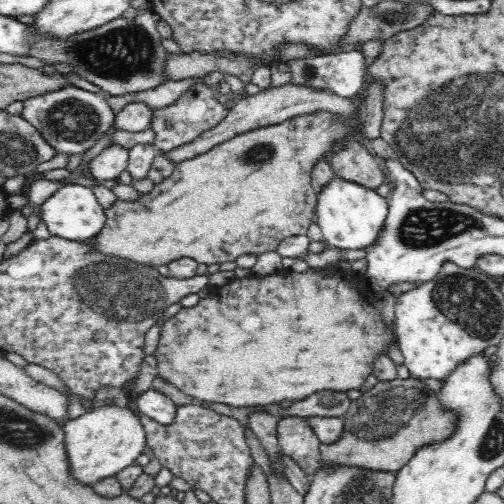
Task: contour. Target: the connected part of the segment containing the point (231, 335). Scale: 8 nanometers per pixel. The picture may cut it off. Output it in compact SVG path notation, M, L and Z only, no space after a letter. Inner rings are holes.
M309 267L304 272L292 271L290 274L250 276L244 278L234 277L225 285L220 286L210 297L199 299L199 303L193 307L184 307L176 316L170 318L161 327L161 335L157 349L154 351L158 359L158 375L168 382L171 382L188 396L197 398L204 402L220 402L230 406L255 407L279 404L283 400L298 402L312 396L318 390L338 390L338 392L348 392L359 390L360 386L374 372L374 360L378 354L388 354L388 346L396 344L395 318L391 325L382 322L380 312L372 306L368 300L368 294L376 294L369 288L365 275L357 274L354 271L343 270L340 267L313 268Z

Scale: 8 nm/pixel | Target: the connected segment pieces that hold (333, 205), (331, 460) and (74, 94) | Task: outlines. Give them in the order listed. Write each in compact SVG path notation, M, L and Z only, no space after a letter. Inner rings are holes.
M334 178L317 196L315 222L322 229L328 245L336 249L367 250L376 246L383 233L389 204L384 191L363 188L360 184Z
M409 378L388 382L380 381L372 390L351 402L350 408L342 416L344 428L336 442L320 444L318 471L335 471L338 467L356 467L366 471L382 471L396 474L410 459L424 447L447 441L457 429L459 414L445 408L438 393L432 391L424 381Z
M67 84L58 90L22 100L24 109L20 116L32 124L57 153L83 155L115 126L116 115L108 103L108 98L106 93L91 92Z

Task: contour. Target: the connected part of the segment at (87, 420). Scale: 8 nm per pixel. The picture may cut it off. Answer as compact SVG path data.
M96 405L80 417L70 419L62 427L71 476L82 484L92 485L98 480L115 476L127 466L137 464L136 459L147 446L146 431L140 422L139 413L131 406Z

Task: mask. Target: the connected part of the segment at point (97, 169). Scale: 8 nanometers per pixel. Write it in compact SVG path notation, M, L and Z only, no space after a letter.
M112 146L90 161L89 169L91 177L98 183L118 180L123 172L127 170L129 151L122 146Z

